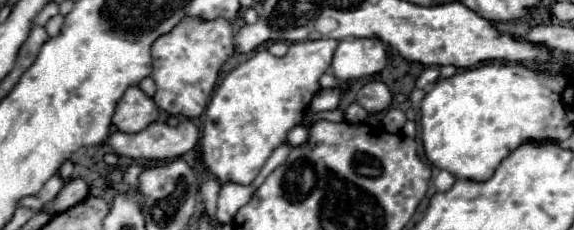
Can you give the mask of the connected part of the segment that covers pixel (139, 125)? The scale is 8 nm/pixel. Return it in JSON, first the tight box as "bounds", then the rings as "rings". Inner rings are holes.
{"bounds":[113,87,159,133],"rings":[[[129,87],[117,103],[113,125],[123,133],[139,133],[149,123],[157,121],[159,107],[139,87]]]}

